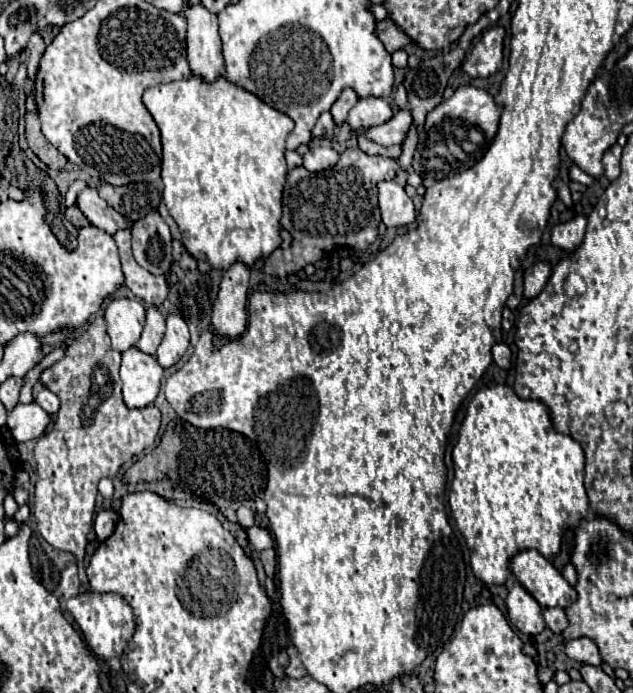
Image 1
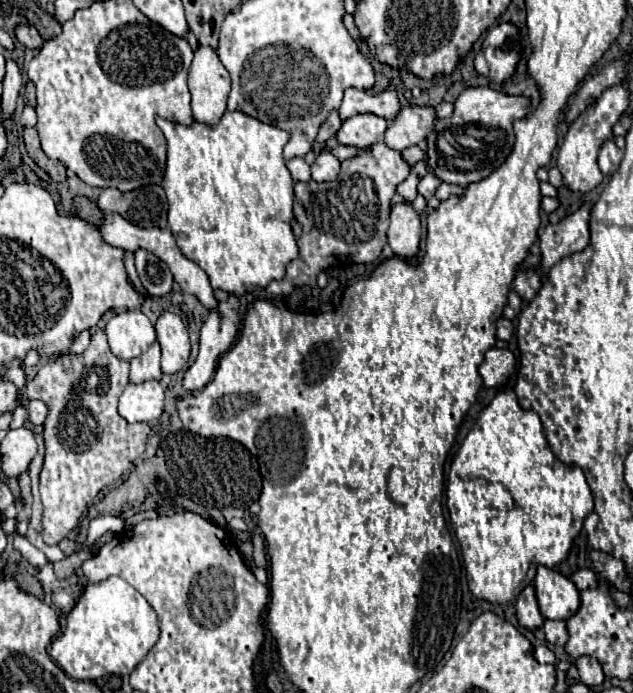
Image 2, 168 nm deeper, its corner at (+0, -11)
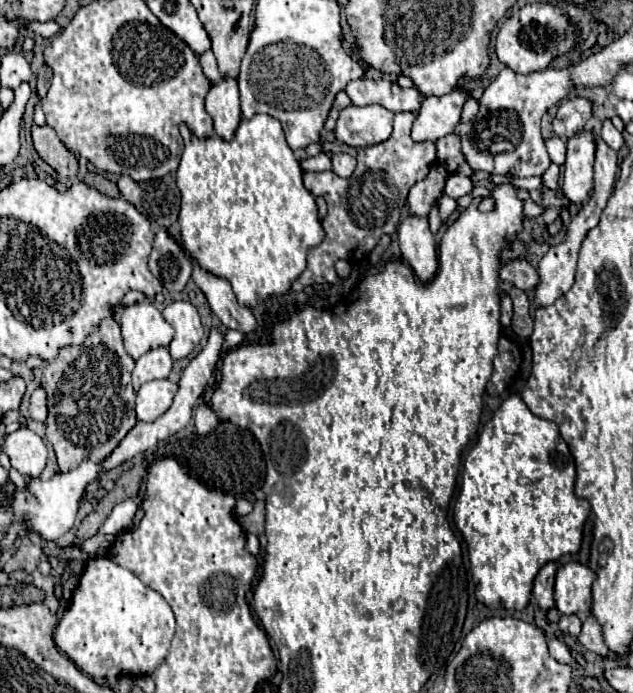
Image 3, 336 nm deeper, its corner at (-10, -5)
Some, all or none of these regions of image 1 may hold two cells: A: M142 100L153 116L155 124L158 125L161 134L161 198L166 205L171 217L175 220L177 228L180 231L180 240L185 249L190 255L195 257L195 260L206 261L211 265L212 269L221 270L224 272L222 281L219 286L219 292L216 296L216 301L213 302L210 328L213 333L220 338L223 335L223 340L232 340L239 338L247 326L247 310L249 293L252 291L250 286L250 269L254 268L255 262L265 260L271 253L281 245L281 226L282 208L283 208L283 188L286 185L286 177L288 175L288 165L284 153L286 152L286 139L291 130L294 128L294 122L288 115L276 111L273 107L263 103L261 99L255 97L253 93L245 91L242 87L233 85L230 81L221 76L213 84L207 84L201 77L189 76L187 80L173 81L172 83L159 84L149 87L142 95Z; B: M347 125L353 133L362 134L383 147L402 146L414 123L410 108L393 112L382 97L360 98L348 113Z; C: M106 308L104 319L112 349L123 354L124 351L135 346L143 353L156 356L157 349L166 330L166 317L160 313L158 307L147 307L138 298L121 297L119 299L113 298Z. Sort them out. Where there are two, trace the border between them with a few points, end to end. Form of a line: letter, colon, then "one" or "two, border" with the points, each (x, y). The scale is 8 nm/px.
A: two, border (250, 268), (237, 260), (224, 272)
B: two, border (394, 114), (383, 123), (363, 129), (360, 132)
C: two, border (147, 307), (145, 309), (145, 322), (135, 345)

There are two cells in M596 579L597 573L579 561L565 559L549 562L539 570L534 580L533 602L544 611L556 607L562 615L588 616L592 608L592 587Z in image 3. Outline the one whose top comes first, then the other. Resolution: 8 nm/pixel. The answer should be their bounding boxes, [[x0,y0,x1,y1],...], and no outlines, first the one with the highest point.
[[555,559,597,615],[532,561,561,610]]

